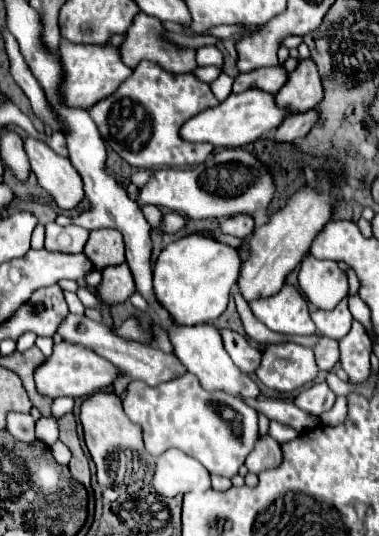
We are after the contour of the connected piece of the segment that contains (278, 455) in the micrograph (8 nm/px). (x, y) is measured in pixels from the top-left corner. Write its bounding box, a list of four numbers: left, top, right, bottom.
[246,436,282,472]

